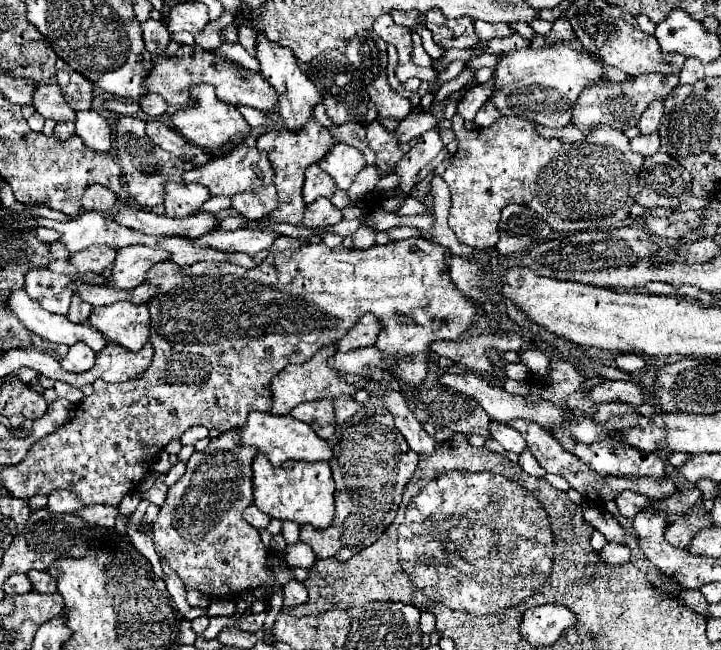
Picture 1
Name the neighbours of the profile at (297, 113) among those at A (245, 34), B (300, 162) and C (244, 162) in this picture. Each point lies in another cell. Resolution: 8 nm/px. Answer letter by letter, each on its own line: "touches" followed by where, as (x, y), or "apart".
A: touches (256, 45)
B: touches (299, 127)
C: apart

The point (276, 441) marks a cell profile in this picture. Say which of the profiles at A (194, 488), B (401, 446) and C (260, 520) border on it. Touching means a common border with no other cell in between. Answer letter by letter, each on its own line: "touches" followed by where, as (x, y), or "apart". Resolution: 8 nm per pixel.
A: touches (246, 443)
B: touches (331, 450)
C: apart

